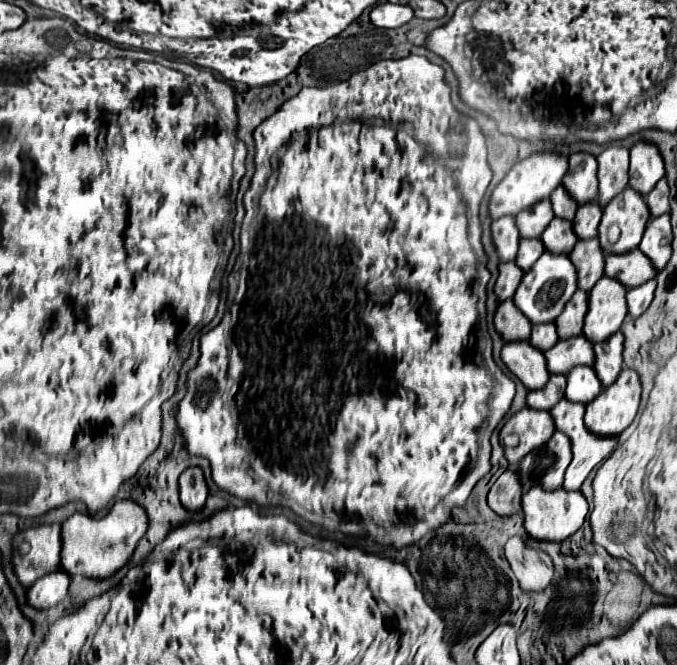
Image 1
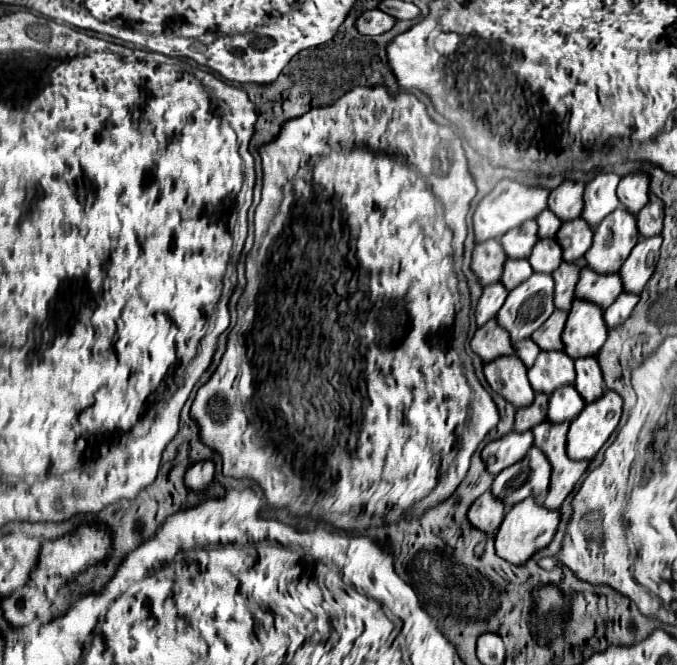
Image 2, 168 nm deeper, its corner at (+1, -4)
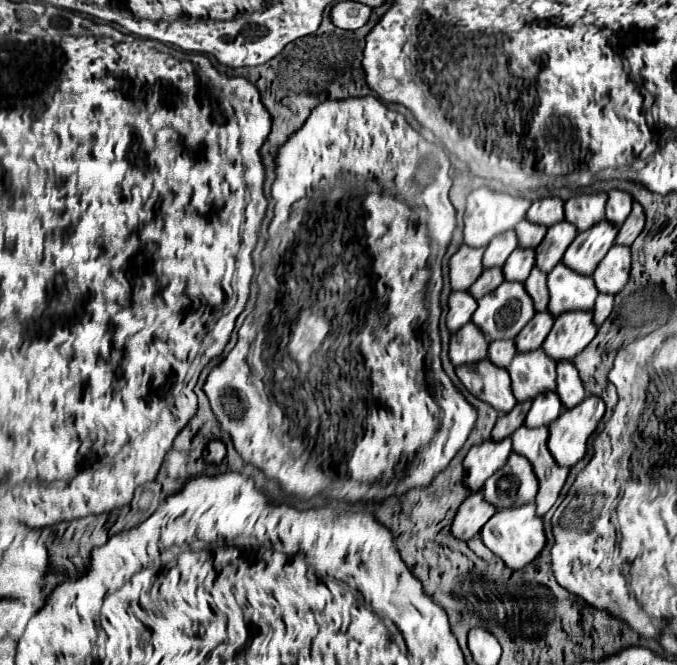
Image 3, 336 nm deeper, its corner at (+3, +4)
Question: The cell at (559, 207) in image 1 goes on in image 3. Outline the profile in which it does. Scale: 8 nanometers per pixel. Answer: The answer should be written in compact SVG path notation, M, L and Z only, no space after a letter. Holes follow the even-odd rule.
M521 220L521 222L517 224L515 232L517 232L519 248L533 248L533 246L537 246L537 244L543 240L547 228L539 226L539 224L529 224L527 220Z

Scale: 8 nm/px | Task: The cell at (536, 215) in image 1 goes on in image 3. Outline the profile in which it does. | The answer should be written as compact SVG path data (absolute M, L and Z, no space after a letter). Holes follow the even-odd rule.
M509 230L497 238L493 238L489 242L489 246L485 248L483 252L483 264L485 268L495 268L495 266L501 266L507 256L517 248L517 238L515 238L515 232Z

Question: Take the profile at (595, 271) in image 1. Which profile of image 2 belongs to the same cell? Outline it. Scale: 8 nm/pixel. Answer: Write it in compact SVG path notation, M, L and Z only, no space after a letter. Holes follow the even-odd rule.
M561 262L561 266L553 272L555 276L555 306L561 310L569 310L573 300L575 300L575 284L579 282L579 266Z

